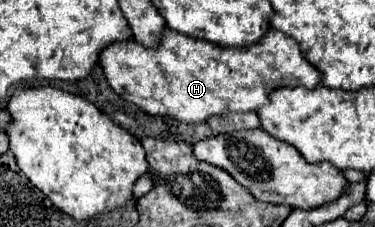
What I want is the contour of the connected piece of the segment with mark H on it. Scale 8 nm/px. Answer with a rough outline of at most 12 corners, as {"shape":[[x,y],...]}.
{"shape":[[272,28],[256,48],[176,30],[116,42],[108,84],[152,116],[256,112],[322,72]]}

